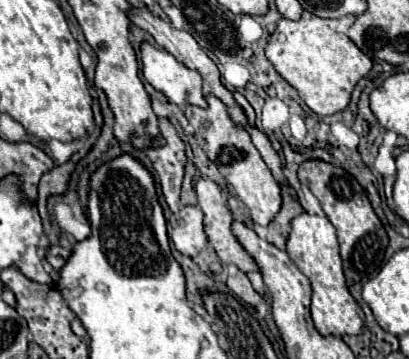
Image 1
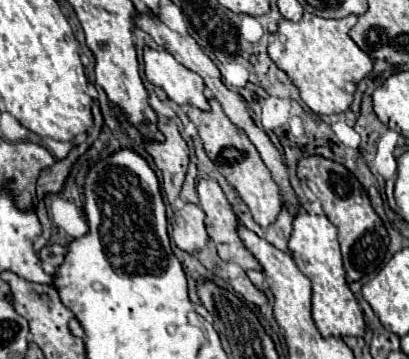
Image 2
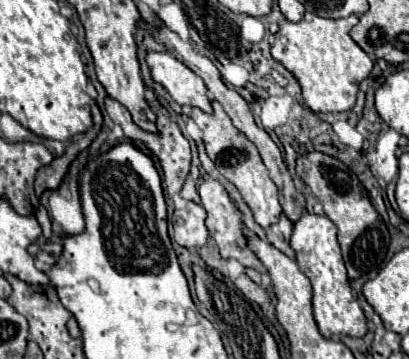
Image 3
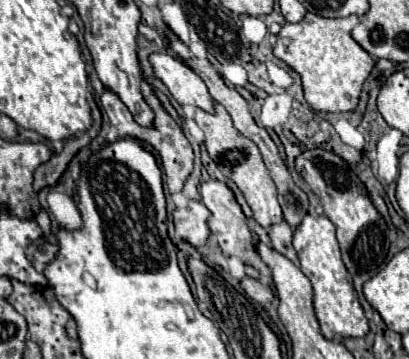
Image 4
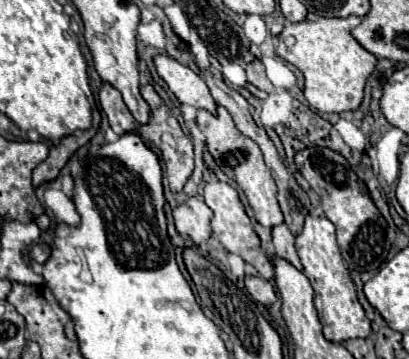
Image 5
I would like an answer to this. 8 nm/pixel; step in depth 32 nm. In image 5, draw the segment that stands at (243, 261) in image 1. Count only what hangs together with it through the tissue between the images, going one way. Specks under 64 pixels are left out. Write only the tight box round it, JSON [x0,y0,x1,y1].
[204,180,272,280]

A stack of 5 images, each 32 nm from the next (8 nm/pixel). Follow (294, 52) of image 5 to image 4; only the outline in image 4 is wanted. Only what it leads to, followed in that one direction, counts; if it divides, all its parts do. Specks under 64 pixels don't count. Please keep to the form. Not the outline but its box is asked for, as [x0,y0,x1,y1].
[274,12,374,112]

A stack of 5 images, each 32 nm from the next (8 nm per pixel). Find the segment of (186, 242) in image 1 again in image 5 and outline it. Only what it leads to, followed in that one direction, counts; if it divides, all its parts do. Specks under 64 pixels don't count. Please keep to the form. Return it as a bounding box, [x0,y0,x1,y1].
[174,198,212,246]

